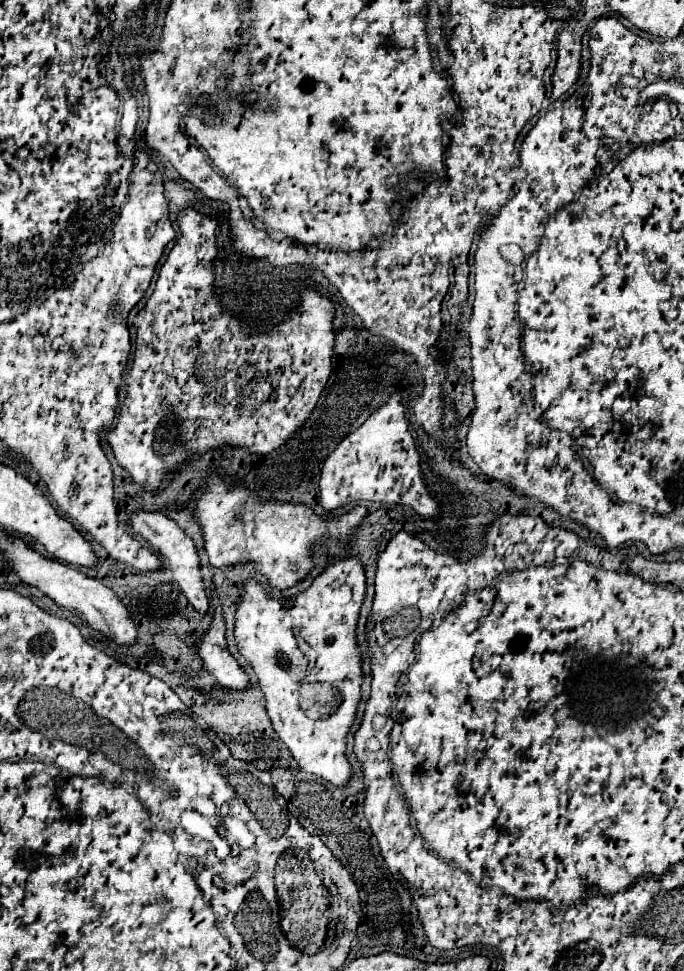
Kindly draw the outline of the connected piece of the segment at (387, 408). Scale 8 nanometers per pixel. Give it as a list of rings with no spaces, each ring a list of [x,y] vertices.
[[[394,394],[376,414],[372,414],[358,430],[348,434],[338,448],[326,458],[320,478],[320,502],[326,510],[336,510],[348,502],[388,502],[406,504],[422,518],[438,516],[438,502],[424,488],[420,472],[420,456],[414,438],[404,420],[404,406]]]

